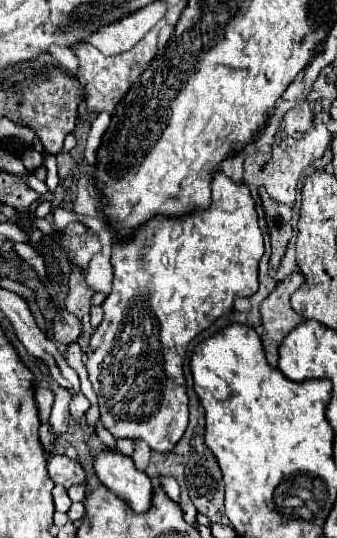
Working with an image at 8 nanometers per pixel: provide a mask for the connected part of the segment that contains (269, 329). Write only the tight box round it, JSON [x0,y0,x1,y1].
[260,273,304,367]

